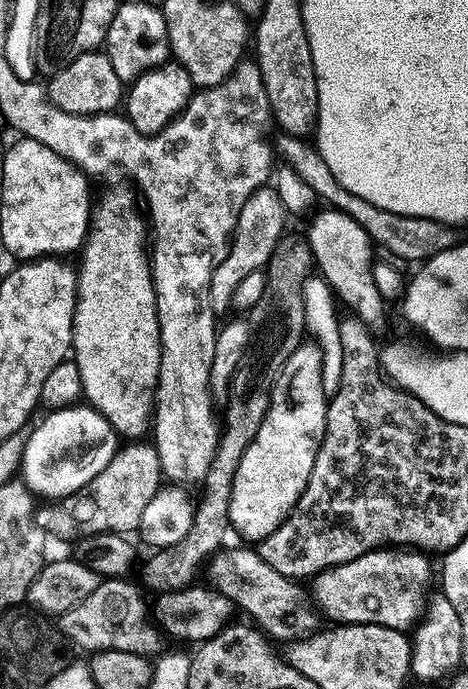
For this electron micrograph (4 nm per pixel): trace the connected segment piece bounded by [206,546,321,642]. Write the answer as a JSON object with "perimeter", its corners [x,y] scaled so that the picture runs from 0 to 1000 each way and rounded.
{"perimeter":[[[481,794],[442,814],[440,832],[444,830],[447,839],[453,840],[447,842],[451,852],[474,861],[483,868],[491,868],[498,878],[502,878],[511,887],[515,882],[517,887],[532,888],[532,891],[541,894],[536,898],[545,901],[575,925],[592,926],[590,923],[594,923],[607,927],[607,932],[622,932],[645,923],[662,923],[669,917],[677,916],[677,913],[686,910],[686,896],[679,893],[660,861],[652,858],[652,855],[647,859],[647,856],[641,855],[643,849],[635,846],[635,843],[615,842],[603,833],[594,833],[594,827],[585,827],[585,821],[577,821],[562,813],[553,800],[538,797],[536,801],[536,798],[530,797],[536,794],[513,794],[521,795]]]}

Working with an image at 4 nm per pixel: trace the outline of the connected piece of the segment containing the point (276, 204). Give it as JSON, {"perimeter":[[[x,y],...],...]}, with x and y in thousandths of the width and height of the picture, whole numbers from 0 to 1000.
{"perimeter":[[[579,270],[547,273],[526,287],[517,305],[509,311],[504,335],[496,340],[496,351],[487,357],[487,372],[466,380],[457,392],[457,403],[449,403],[449,433],[453,446],[462,450],[485,448],[496,435],[500,419],[517,403],[532,402],[543,393],[558,393],[571,385],[577,369],[585,369],[585,357],[594,357],[600,343],[609,341],[607,331],[609,286],[596,284]]]}

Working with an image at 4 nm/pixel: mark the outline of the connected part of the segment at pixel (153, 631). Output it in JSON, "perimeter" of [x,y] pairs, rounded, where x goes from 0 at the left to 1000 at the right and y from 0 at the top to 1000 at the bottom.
{"perimeter":[[[274,839],[216,840],[209,856],[192,868],[175,868],[167,880],[126,890],[124,910],[156,936],[188,940],[190,948],[218,943],[269,943],[278,949],[303,949],[333,955],[353,945],[353,919],[316,896],[321,877],[308,872],[310,861],[288,853]]]}

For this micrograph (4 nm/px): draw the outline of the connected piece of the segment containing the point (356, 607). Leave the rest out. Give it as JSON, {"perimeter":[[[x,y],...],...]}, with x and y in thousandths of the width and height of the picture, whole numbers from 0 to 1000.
{"perimeter":[[[806,795],[748,816],[677,830],[665,843],[662,865],[673,881],[718,906],[806,906],[872,914],[891,904],[910,874],[906,858],[923,836],[915,813],[895,798]]]}

